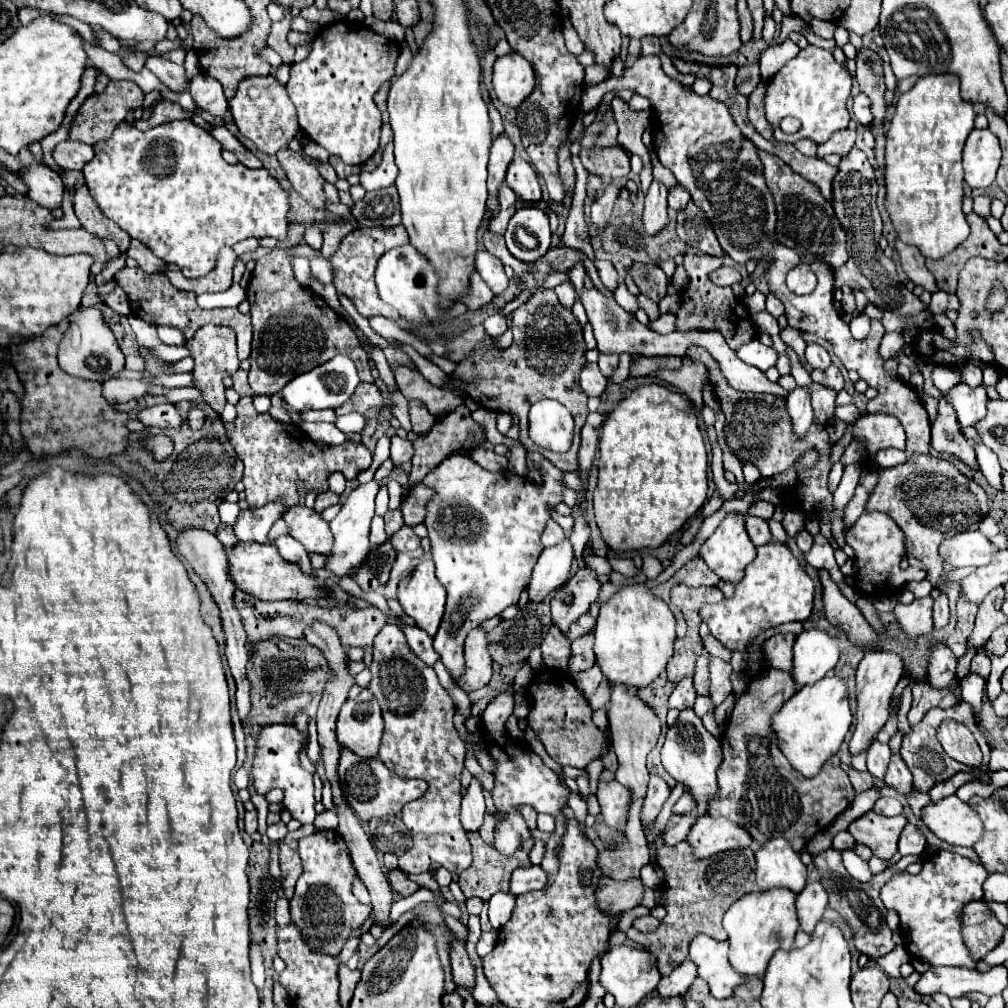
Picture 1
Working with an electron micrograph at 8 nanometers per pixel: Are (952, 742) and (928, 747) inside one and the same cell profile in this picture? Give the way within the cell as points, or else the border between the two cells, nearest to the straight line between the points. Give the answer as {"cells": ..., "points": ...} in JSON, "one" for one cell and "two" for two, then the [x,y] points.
{"cells":"two","points":[[957,721],[945,720],[938,729],[937,738],[942,744],[944,751],[952,759],[971,768]]}

